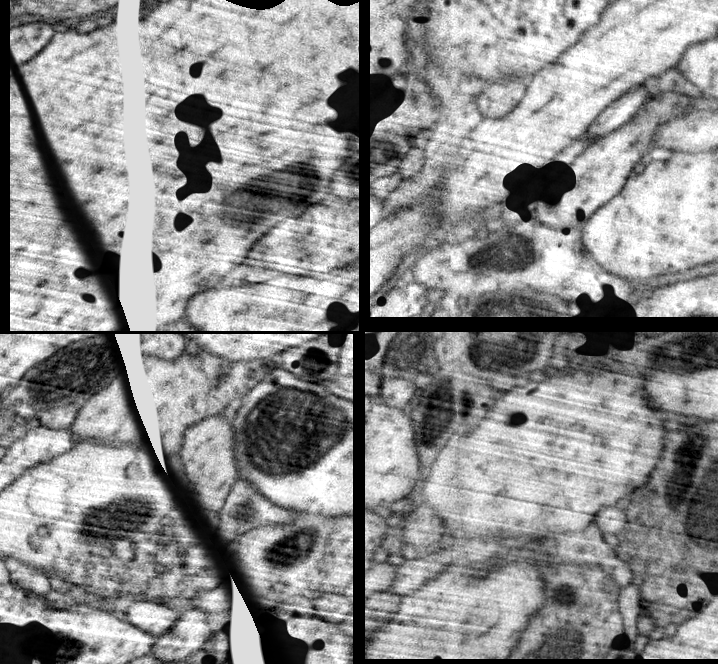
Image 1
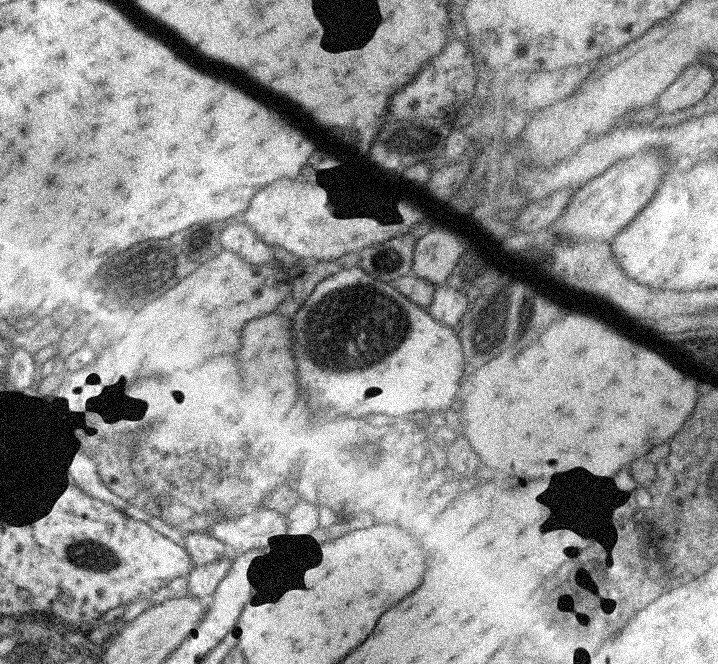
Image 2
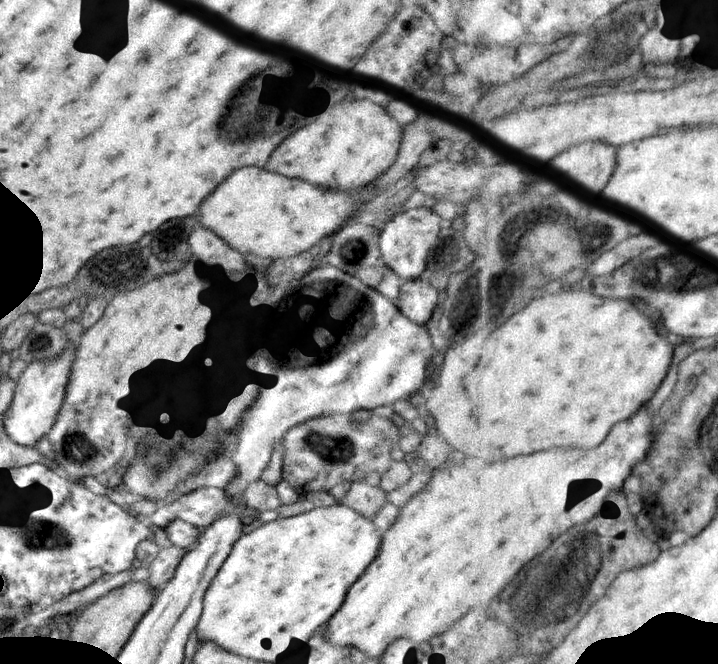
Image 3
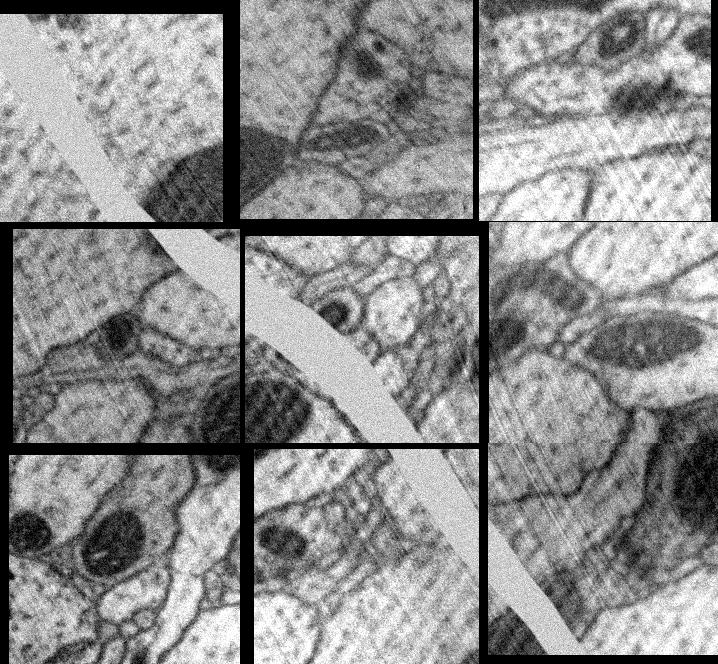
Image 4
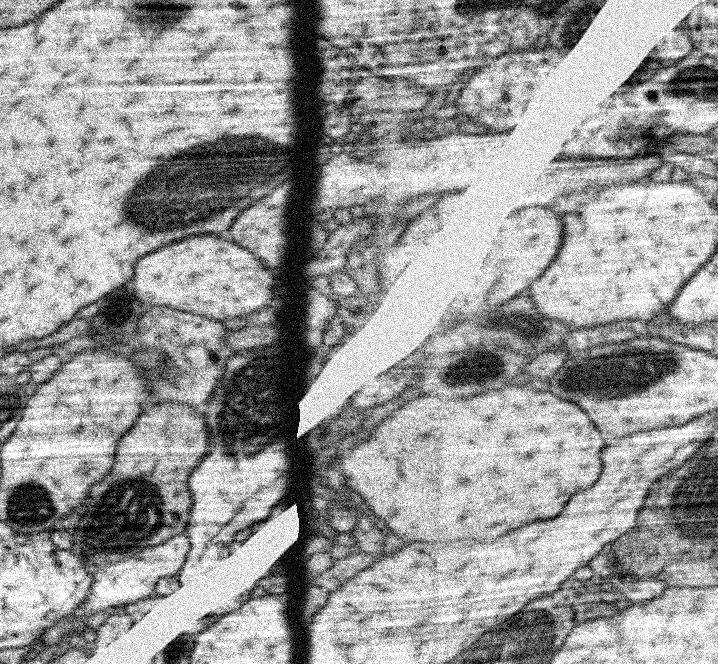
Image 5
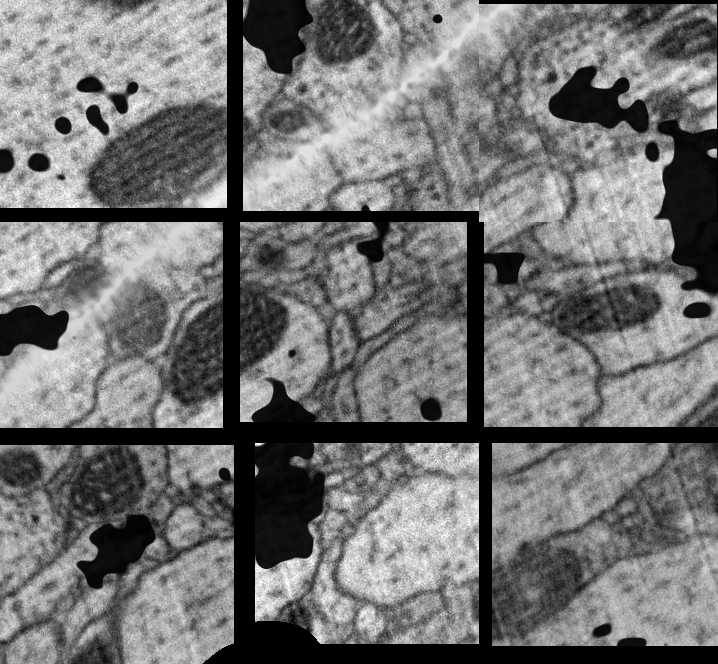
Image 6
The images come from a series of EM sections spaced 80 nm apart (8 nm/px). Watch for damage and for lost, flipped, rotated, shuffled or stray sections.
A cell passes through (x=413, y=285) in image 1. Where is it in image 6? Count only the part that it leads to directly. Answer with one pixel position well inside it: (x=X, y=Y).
(x=349, y=281)

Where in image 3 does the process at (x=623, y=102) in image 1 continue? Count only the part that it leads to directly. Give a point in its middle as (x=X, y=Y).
(x=663, y=45)

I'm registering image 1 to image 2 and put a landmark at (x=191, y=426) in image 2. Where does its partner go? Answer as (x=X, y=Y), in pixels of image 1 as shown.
(x=121, y=509)

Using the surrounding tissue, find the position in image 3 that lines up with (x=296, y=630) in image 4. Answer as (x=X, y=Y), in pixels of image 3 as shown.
(x=342, y=547)

